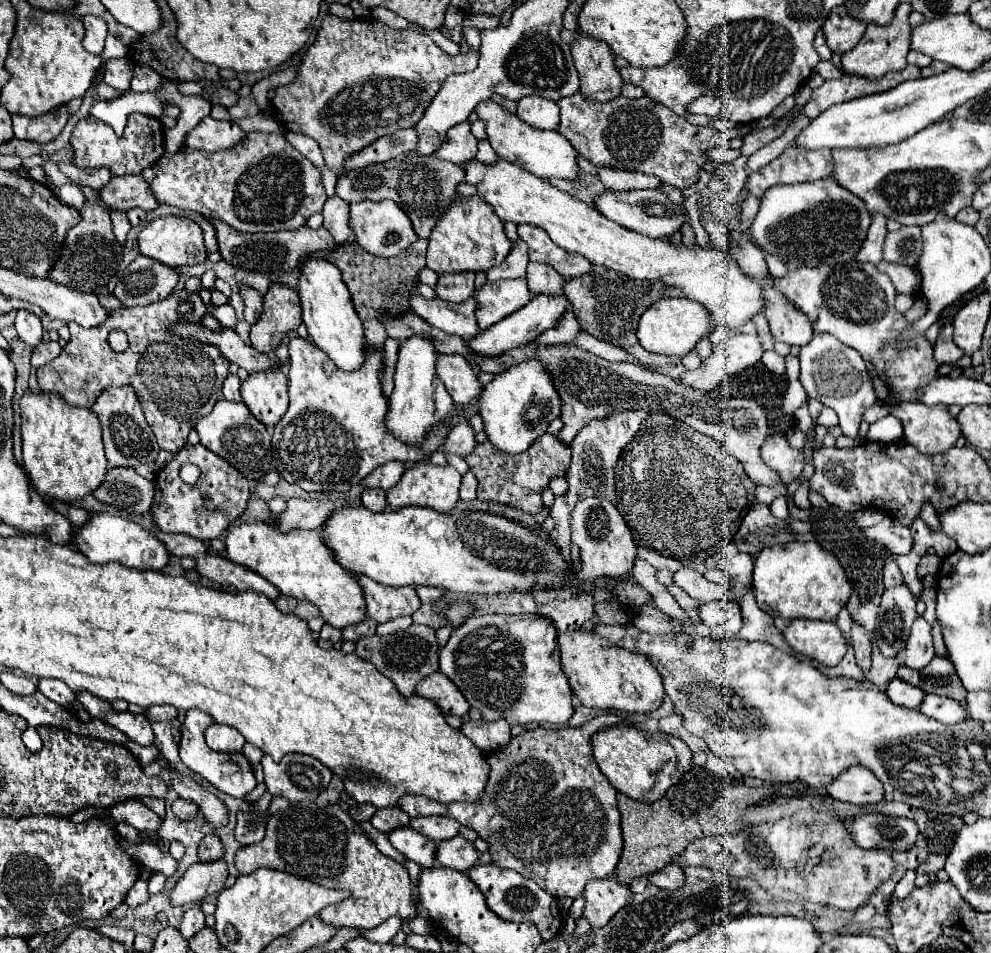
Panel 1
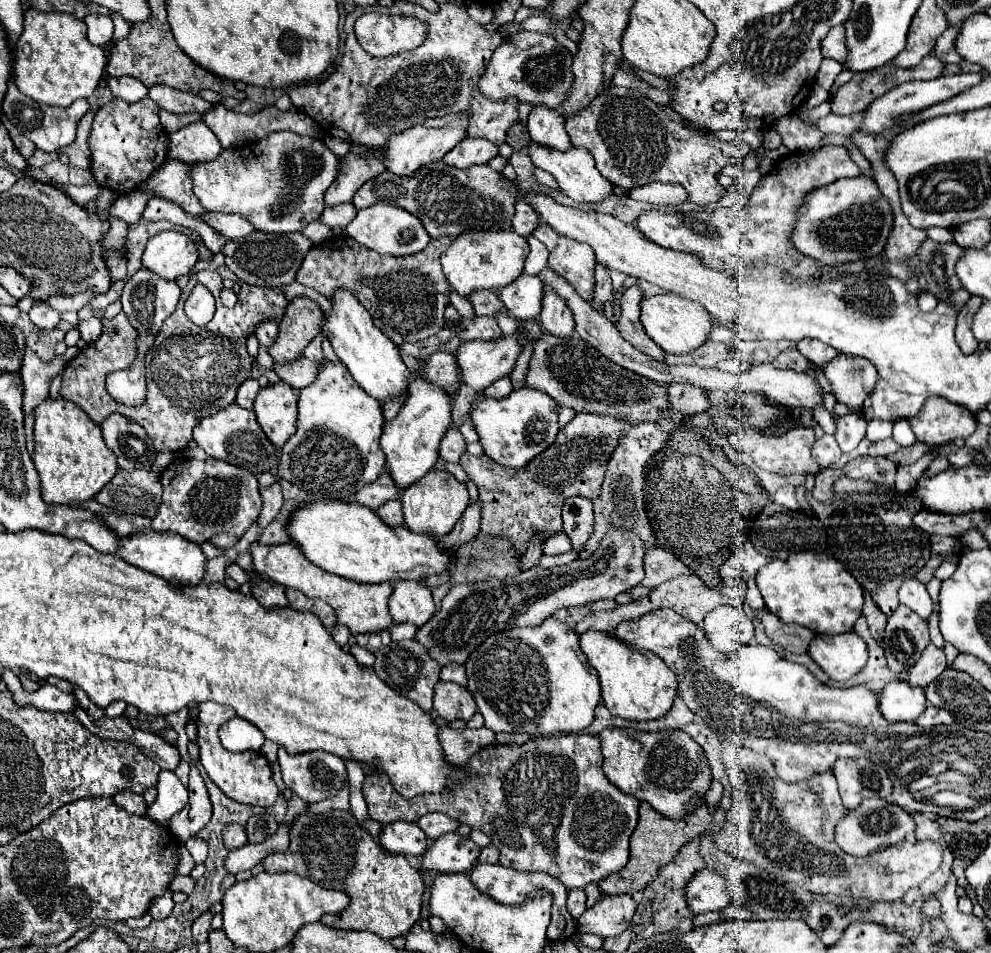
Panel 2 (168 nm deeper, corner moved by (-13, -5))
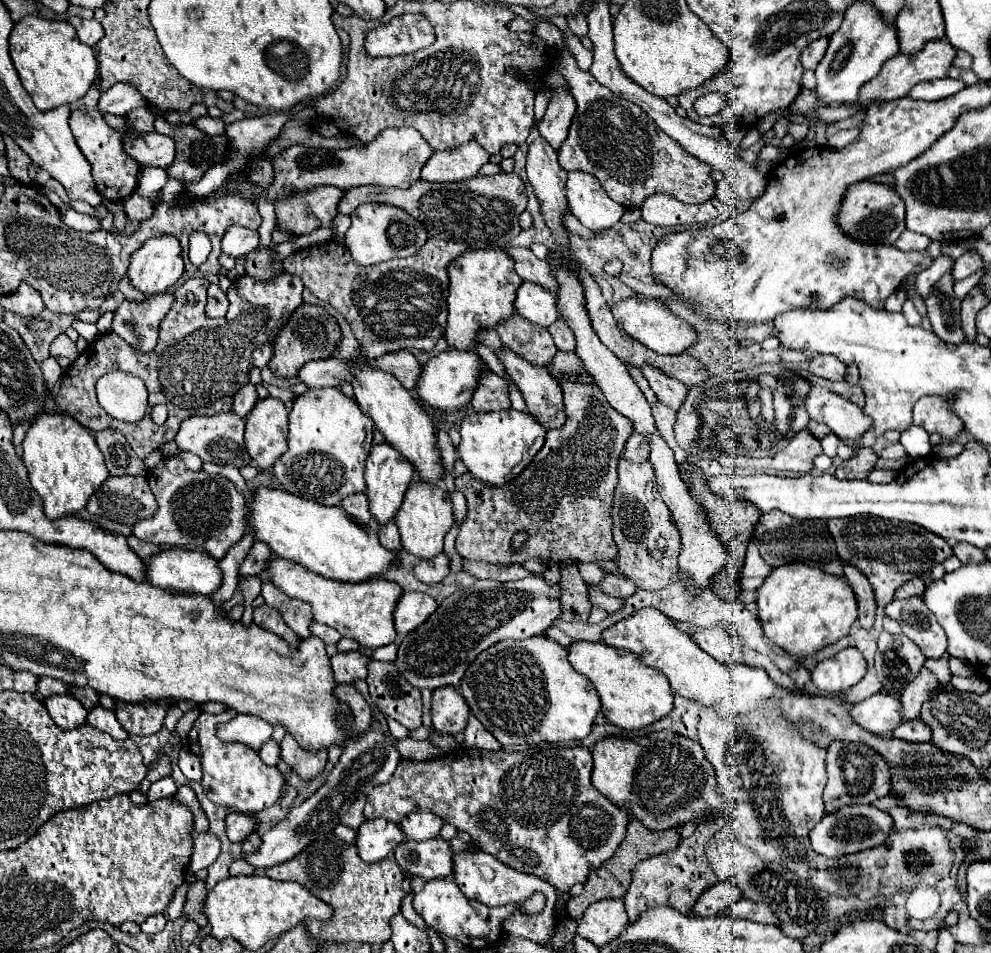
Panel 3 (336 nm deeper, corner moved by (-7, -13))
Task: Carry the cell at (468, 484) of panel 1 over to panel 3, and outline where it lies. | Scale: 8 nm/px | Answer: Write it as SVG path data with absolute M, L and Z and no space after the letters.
M444 553L436 555L430 561L420 561L414 567L414 577L422 583L428 583L428 585L440 583L448 573L450 573L450 561Z

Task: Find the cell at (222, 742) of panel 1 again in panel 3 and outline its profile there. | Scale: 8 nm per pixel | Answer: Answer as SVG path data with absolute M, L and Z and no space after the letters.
M236 715L230 723L218 727L218 737L222 741L240 741L258 751L264 741L272 735L272 727L264 723L264 719L256 719L254 715Z

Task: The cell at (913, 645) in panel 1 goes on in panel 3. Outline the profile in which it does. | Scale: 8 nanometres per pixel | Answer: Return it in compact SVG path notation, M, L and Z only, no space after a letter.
M926 667L920 669L916 679L908 683L908 687L902 693L902 721L914 721L920 717L922 703L930 697L930 693L938 687L938 679L932 671Z

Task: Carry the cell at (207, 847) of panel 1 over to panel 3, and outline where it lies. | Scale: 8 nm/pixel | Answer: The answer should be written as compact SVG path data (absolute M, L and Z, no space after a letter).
M228 811L226 817L226 833L230 841L244 841L258 827L258 819L254 815L236 815L236 811Z

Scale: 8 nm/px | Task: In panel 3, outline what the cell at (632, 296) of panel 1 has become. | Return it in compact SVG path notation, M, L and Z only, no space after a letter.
M642 367L642 373L644 377L648 379L652 391L658 395L658 399L668 405L670 409L678 411L680 405L684 403L686 399L686 393L688 393L688 387L682 385L680 381L664 375L662 371L656 371L656 367Z

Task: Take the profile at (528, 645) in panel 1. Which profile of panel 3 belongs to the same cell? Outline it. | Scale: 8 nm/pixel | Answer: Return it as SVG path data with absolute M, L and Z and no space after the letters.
M536 635L524 641L500 641L482 651L468 667L464 679L460 681L460 689L474 717L498 739L502 747L540 743L558 745L562 741L580 741L588 737L592 723L600 711L600 697L592 681L574 671L568 661L568 649L544 635Z

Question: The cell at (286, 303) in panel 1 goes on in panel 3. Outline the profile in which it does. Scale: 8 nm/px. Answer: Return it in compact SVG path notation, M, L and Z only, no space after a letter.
M304 303L302 307L298 307L288 323L280 329L276 341L274 341L274 357L270 361L270 371L276 377L296 377L298 369L314 359L328 359L336 353L336 347L342 341L342 331L340 325L336 323L336 319L320 305L308 305Z

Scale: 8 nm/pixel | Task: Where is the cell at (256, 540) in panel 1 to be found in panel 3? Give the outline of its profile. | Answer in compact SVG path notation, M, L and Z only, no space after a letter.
M280 557L270 561L268 573L270 573L270 581L276 587L280 587L286 595L294 599L310 603L314 617L318 617L318 623L336 629L342 637L356 639L362 647L370 647L370 649L378 649L382 645L396 641L392 613L402 595L402 587L398 583L382 577L370 579L368 583L336 583L334 579L324 579L322 575L316 575L314 571L300 567L298 563Z

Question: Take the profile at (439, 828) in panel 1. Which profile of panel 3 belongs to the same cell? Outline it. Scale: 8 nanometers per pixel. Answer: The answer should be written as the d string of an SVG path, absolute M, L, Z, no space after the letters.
M430 811L412 813L400 821L400 829L406 835L406 839L414 839L414 841L426 841L432 837L438 837L442 825L444 821Z

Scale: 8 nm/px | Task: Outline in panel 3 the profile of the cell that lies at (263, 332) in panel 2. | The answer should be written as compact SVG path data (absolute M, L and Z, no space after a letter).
M264 343L262 347L258 347L258 349L254 351L254 365L256 365L258 369L264 369L264 367L270 363L270 359L272 359L272 345Z

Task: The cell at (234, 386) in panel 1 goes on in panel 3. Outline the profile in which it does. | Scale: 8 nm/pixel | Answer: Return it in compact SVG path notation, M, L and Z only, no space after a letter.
M246 383L234 395L234 413L240 417L246 417L252 411L252 407L256 405L256 401L258 401L256 387L252 383Z

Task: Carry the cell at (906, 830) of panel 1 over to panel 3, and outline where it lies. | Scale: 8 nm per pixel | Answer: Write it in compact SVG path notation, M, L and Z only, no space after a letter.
M874 805L842 807L842 809L836 811L836 813L828 813L828 815L810 831L810 843L812 843L812 849L814 849L818 855L836 859L836 857L842 857L842 855L848 855L848 853L858 853L858 851L862 851L862 849L880 845L880 843L888 837L892 825L894 825L892 817L890 817L888 813L876 809Z

